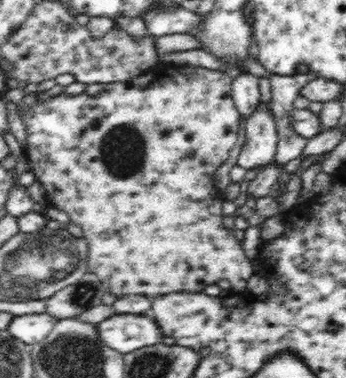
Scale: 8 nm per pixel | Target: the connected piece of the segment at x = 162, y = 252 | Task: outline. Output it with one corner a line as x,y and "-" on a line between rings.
167,64
167,67
158,68
156,72
148,72
148,74
144,74
144,76
140,75
140,80
130,79
128,82
110,83
101,93
95,96
86,95
84,92
76,96
68,96
67,94
61,93
47,101
34,102
31,109
25,115
22,115
23,123
27,129
27,143
25,148
23,148
23,156
26,158
26,162
30,163
31,171
34,173
37,182
44,187
46,198
49,198
50,200
50,205
45,208
54,207
58,208
58,210
63,210
66,214
68,214
72,223
82,228
83,238
86,239
89,248
87,270
92,274
95,274
102,281
105,292
114,294
116,298
122,298
122,296
128,296
128,294
139,294
140,296
154,298
154,296
162,296
162,294
170,294
170,292
203,292
206,286
210,286
210,284
219,284
228,285
232,292
235,291
237,294
246,293
246,284
248,284
247,280
253,275
253,263
248,257
246,257
246,254
244,253
245,251
242,249
241,242
234,235
234,230
224,227
224,224
222,223
222,218
225,216
222,213
222,202
225,198
223,192
218,190
212,179
214,178
214,172
218,170
218,166
222,166
222,163
228,158
228,152
230,152
232,147
236,144
236,142
238,142
238,135
236,134
241,117
233,103
231,95
232,82
233,79
230,75
220,70
210,70
202,67
185,65
178,65
178,68
175,68
174,66

